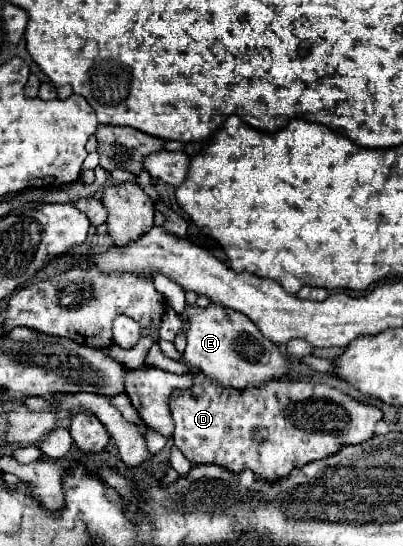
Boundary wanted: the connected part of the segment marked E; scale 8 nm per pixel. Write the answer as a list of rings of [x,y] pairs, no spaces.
[[[185,304],[185,310],[177,314],[173,308],[165,308],[161,314],[161,322],[157,328],[157,338],[155,336],[143,336],[133,348],[117,348],[117,344],[112,344],[109,348],[103,348],[107,356],[113,360],[121,362],[127,368],[137,368],[145,364],[145,356],[151,346],[157,340],[175,340],[179,332],[185,332],[187,348],[183,352],[183,360],[195,368],[199,368],[205,376],[217,380],[223,386],[233,386],[233,388],[245,388],[245,386],[259,386],[271,378],[287,374],[289,368],[289,358],[281,354],[281,350],[269,342],[255,324],[247,316],[241,316],[241,312],[229,312],[229,308],[221,308],[221,304],[209,304],[207,308],[191,306]]]

